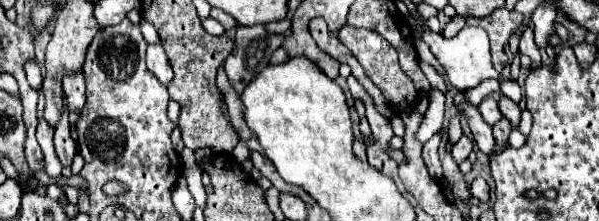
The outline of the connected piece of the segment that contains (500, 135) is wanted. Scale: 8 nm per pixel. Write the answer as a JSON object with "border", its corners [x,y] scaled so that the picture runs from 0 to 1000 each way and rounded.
{"border":[[[838,534],[825,579],[825,624],[828,624],[828,652],[835,652],[835,661],[845,661],[848,652],[848,615],[851,615],[851,588],[855,588],[855,570],[851,570],[851,552],[845,543],[845,534]]]}

